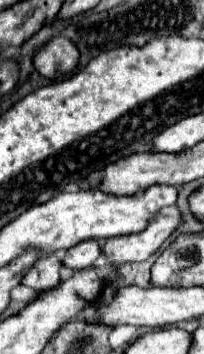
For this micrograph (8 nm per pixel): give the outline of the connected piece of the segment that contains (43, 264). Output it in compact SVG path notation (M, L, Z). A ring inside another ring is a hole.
M49 254L45 258L39 258L33 268L25 274L23 284L35 288L37 292L47 290L47 288L55 288L61 282L59 270L63 268L63 262L57 254Z

